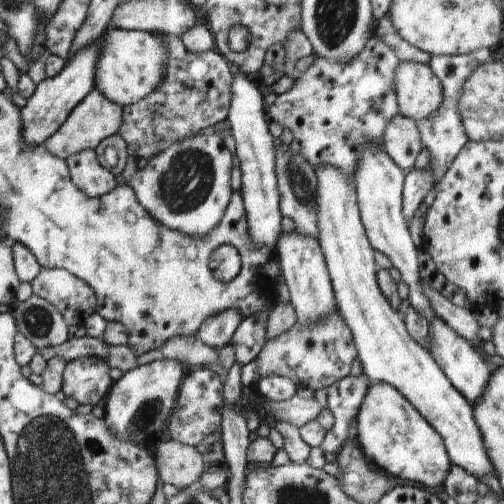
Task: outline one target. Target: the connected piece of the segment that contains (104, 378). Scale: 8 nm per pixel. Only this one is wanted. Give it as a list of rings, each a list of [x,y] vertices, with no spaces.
[[[82,357],[68,361],[62,373],[61,390],[79,404],[100,405],[98,400],[110,386],[108,368],[96,357]]]

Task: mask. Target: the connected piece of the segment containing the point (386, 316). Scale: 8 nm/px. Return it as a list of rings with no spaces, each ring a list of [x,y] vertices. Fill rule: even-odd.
[[[320,165],[314,170],[317,178],[317,197],[315,198],[317,204],[317,241],[326,261],[337,308],[352,333],[364,376],[370,383],[386,383],[394,386],[442,437],[452,464],[461,466],[468,474],[474,476],[494,474],[489,454],[483,445],[481,430],[475,422],[471,404],[452,386],[449,378],[446,378],[428,350],[409,335],[405,327],[406,318],[392,308],[389,300],[386,300],[378,286],[376,278],[378,266],[374,262],[374,249],[369,243],[361,221],[357,194],[352,180],[347,179],[343,170],[332,165]]]

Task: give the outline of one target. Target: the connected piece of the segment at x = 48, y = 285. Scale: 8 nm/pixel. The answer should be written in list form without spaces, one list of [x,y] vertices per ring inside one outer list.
[[[42,268],[37,278],[31,282],[34,294],[40,298],[47,299],[66,317],[68,326],[82,326],[87,316],[95,312],[95,292],[77,276],[74,276],[68,269]]]

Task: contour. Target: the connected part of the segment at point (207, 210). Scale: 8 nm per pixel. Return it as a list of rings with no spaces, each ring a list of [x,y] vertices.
[[[216,133],[194,135],[192,138],[173,142],[156,157],[149,158],[146,166],[138,169],[126,184],[133,188],[138,202],[160,224],[191,237],[205,237],[221,222],[230,195],[234,192],[230,183],[231,168],[232,153],[228,151],[220,136]]]

